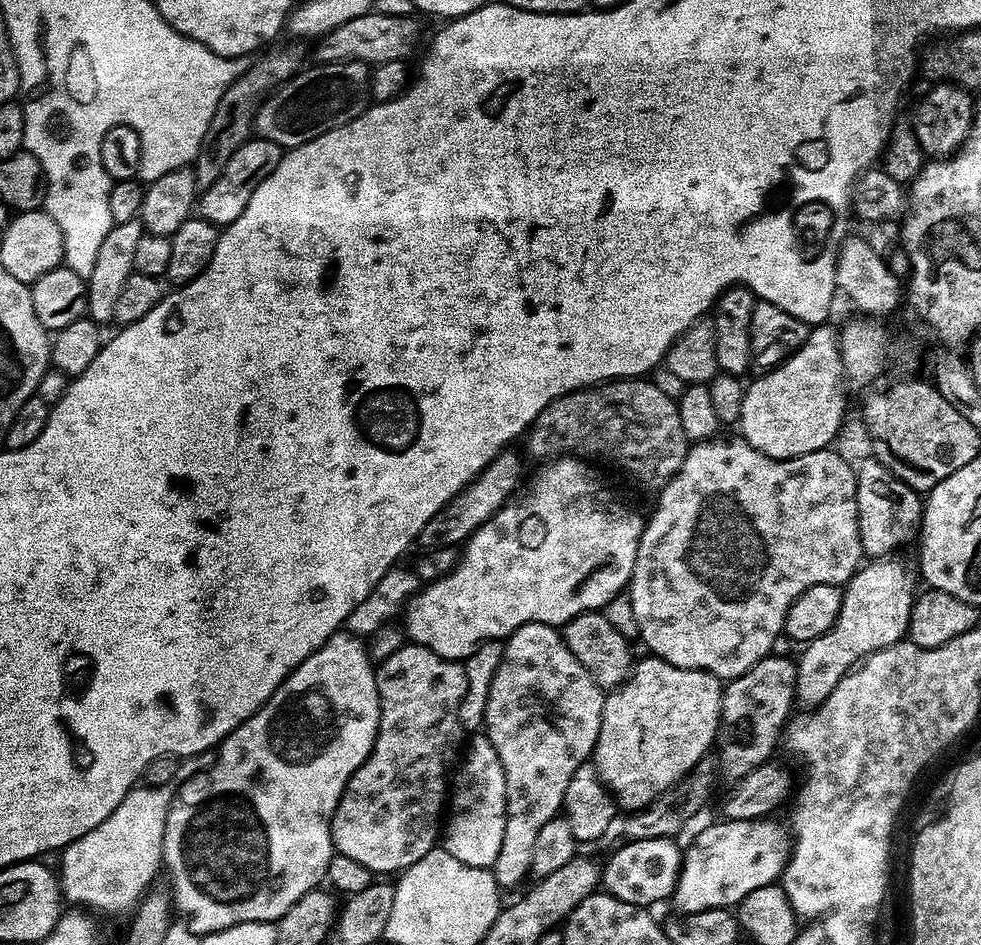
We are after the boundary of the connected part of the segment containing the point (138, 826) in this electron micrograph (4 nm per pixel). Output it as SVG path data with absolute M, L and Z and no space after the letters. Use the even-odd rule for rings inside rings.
M168 786L131 788L126 794L126 798L122 798L122 802L118 802L114 814L110 814L110 818L106 818L106 822L98 822L98 826L94 826L94 830L82 834L82 838L78 838L73 844L63 849L64 861L60 864L61 873L59 872L62 877L63 899L67 903L68 900L72 903L69 905L91 910L93 913L109 912L112 916L118 915L119 912L131 913L140 903L141 896L155 881L152 879L155 878L156 871L161 871L166 818L173 799L173 789Z

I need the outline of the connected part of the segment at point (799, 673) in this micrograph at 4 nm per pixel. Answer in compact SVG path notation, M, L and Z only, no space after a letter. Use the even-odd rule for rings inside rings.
M876 558L865 563L847 584L843 585L842 606L838 610L838 618L826 634L808 641L803 645L801 656L796 660L796 694L795 699L800 700L804 706L818 706L838 686L842 677L847 676L860 661L865 660L870 654L874 654L883 648L889 648L891 644L901 643L905 639L908 630L908 620L912 617L912 605L914 603L914 591L912 592L912 576L908 568L897 558Z

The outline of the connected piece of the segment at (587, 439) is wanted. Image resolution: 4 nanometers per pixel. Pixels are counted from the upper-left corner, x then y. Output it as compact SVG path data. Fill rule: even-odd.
M629 378L626 380L609 380L603 384L598 384L590 388L580 388L577 392L571 392L565 396L560 396L554 402L550 402L550 406L546 406L546 410L542 410L542 414L532 423L532 427L526 433L526 441L528 440L528 452L536 459L536 462L547 462L557 458L579 458L585 462L593 462L592 460L601 460L604 464L613 464L616 468L621 468L626 475L632 480L637 480L644 488L653 488L659 490L664 485L669 484L674 474L678 474L678 470L682 466L682 462L686 458L690 447L690 441L686 438L686 430L682 430L682 418L678 418L678 403L671 396L662 394L658 387L652 384L648 378Z

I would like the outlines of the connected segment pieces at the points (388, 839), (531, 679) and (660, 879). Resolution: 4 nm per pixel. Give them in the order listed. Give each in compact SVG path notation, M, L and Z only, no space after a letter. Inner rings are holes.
M411 642L405 643L403 648L390 654L390 658L379 661L375 674L376 693L380 699L380 725L376 731L376 741L372 752L366 758L366 762L362 762L362 766L358 766L358 770L354 770L350 782L346 782L342 798L332 815L332 847L336 852L346 854L346 858L354 858L357 862L362 862L362 866L369 868L373 874L380 874L380 872L399 874L414 862L418 862L429 850L437 847L438 837L442 832L442 817L446 812L446 797L450 792L450 773L457 763L458 753L462 748L462 740L460 744L462 729L458 718L458 706L462 706L462 694L466 694L466 674L463 663L442 658L438 654L434 654L434 650Z
M523 624L521 628L514 630L506 637L502 666L498 666L498 674L494 674L494 682L490 684L490 702L486 702L486 718L483 727L483 731L502 762L502 770L506 778L506 814L508 821L506 822L506 830L502 834L502 850L498 850L498 858L492 863L490 869L501 889L507 890L507 888L514 887L515 884L522 883L524 879L529 879L534 862L534 846L537 845L538 830L542 830L542 826L546 826L546 822L550 822L550 818L557 816L563 809L564 795L570 786L570 778L574 778L574 770L578 770L578 766L589 763L592 753L596 751L596 739L598 738L598 730L602 726L603 709L604 696L602 690L596 685L594 678L590 678L590 674L582 666L582 662L578 662L578 658L574 658L574 654L570 654L563 635L553 625Z
M667 836L658 838L646 838L645 840L629 839L629 844L624 844L608 861L602 864L602 888L614 898L622 902L639 904L641 906L653 906L659 900L667 901L676 889L676 883L680 877L680 861L682 859L681 845L676 845L675 839Z

